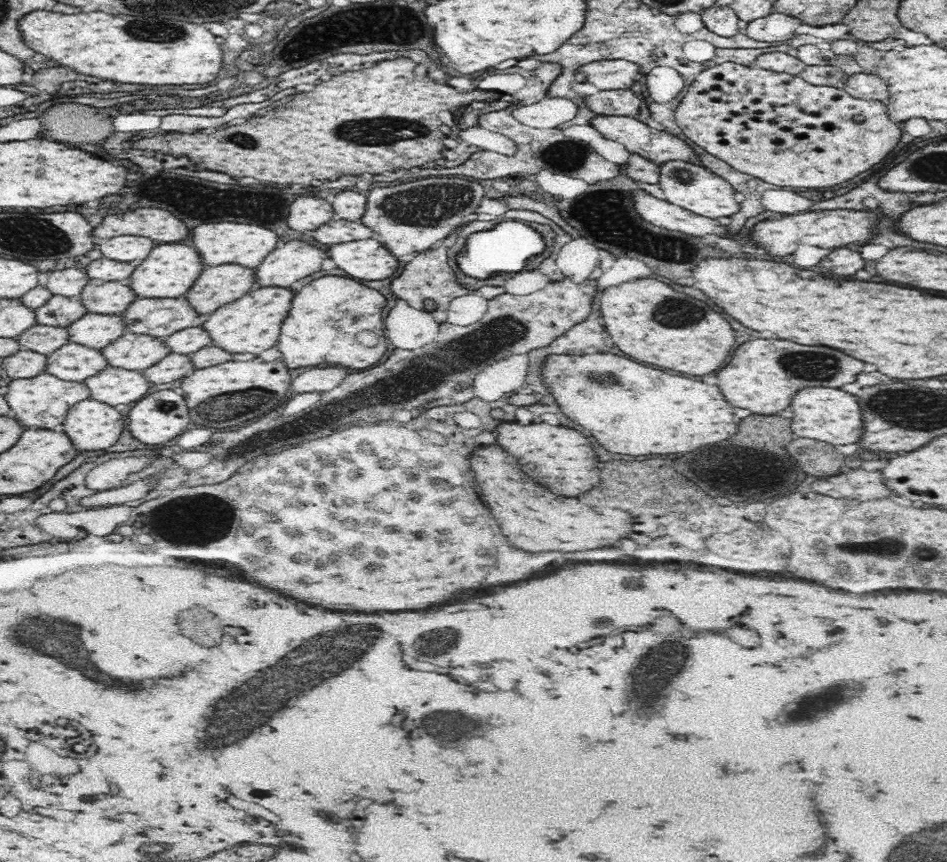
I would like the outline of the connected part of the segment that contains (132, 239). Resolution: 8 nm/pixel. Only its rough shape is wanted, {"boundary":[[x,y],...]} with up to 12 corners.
{"boundary":[[142,236],[104,239],[106,258],[143,261],[158,242]]}

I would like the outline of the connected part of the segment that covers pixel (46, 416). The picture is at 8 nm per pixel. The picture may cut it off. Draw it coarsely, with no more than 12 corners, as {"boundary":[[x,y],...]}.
{"boundary":[[43,371],[16,378],[5,398],[24,430],[63,424],[90,399],[84,381]]}

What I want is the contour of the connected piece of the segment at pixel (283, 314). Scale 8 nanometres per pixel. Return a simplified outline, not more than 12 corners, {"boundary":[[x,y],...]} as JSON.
{"boundary":[[255,287],[209,313],[214,346],[257,356],[277,344],[296,293]]}

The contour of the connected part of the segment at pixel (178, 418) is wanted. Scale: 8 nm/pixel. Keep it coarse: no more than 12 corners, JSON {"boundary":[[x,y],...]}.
{"boundary":[[170,389],[128,412],[132,436],[150,446],[177,438],[190,421]]}

